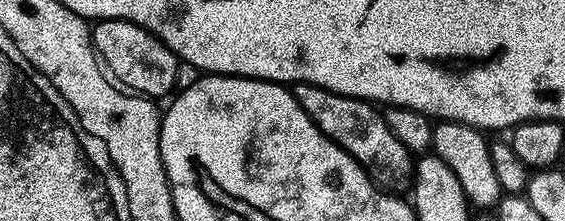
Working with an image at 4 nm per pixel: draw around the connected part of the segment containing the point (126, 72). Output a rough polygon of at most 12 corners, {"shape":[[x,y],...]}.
{"shape":[[99,20],[92,44],[123,90],[175,92],[180,58],[136,22]]}

